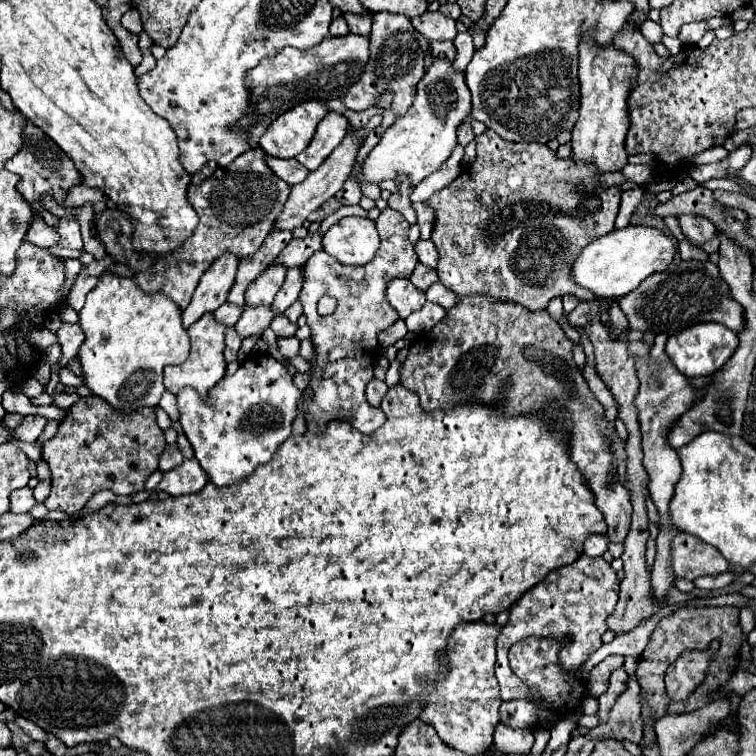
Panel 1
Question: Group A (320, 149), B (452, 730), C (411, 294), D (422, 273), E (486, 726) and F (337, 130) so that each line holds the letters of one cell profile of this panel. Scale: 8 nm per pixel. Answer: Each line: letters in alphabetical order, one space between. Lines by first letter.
A F
B E
C
D

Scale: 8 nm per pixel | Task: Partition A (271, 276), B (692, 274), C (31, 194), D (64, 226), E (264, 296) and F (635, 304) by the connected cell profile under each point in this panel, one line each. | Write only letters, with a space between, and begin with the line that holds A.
A E
B F
C
D

